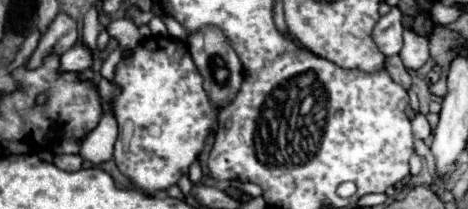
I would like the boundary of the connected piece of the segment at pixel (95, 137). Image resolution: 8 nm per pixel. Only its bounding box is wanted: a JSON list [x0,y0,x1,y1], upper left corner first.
[80,108,118,164]

